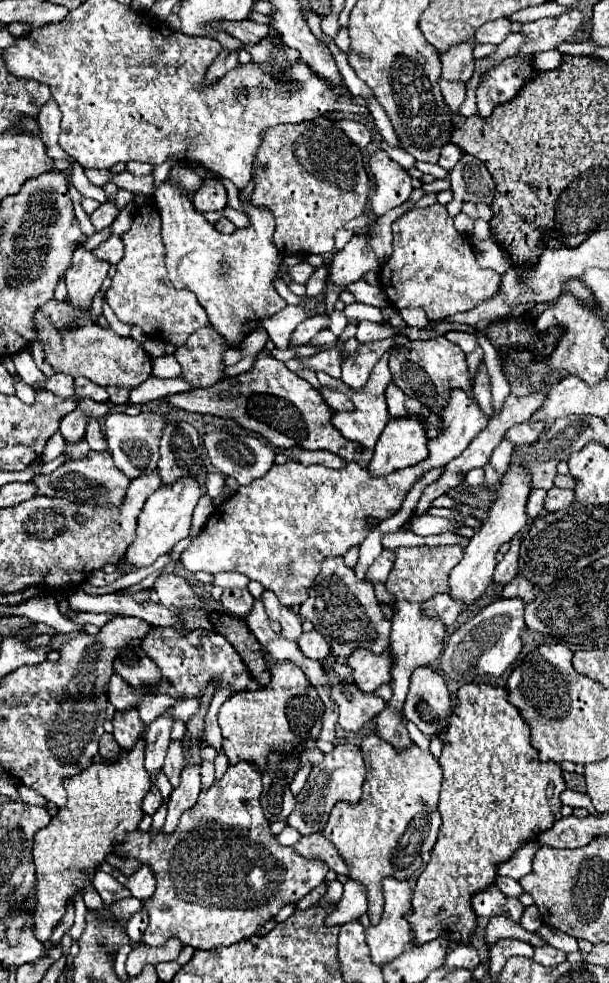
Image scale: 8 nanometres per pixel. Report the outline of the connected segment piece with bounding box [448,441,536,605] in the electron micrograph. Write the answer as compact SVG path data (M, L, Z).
M524 443L524 445L514 445L514 453L512 459L514 463L508 467L508 471L502 475L502 483L498 487L496 493L496 501L490 505L488 511L488 521L476 531L476 535L470 539L470 545L464 549L464 557L462 561L452 569L450 573L450 595L452 597L460 597L460 601L466 601L466 605L474 603L490 585L492 585L492 575L494 575L494 567L496 567L496 551L502 543L510 541L512 535L516 535L518 531L522 531L526 527L528 515L526 515L526 501L530 495L530 469L524 463L526 449L534 447L534 443Z

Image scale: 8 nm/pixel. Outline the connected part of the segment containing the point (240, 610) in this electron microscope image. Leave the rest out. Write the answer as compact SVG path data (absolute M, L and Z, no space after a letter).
M224 589L220 601L224 611L238 617L246 617L254 605L254 597L250 595L248 589Z

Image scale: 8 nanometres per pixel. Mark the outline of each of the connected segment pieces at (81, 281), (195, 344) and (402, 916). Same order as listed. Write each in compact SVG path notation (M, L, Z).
M78 245L72 255L72 263L66 269L66 285L68 285L68 299L76 307L88 307L102 287L102 281L108 275L110 263L104 259L96 259L94 251Z
M211 326L204 327L187 339L185 345L174 351L176 361L182 367L180 379L190 383L192 389L212 387L224 377L226 365L222 363L228 345L220 343L218 334Z
M386 877L382 881L382 887L384 887L384 901L386 901L382 919L378 925L372 925L366 929L366 943L370 947L370 955L376 965L384 965L384 963L390 963L392 959L396 959L412 943L412 937L414 937L412 925L406 919L412 913L412 889L410 889L408 881L398 881L394 877Z

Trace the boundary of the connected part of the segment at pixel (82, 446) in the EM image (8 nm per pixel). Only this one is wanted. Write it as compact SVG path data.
M78 439L76 443L66 443L66 449L64 449L64 455L68 457L68 461L76 461L76 459L84 459L88 455L88 445L86 445L86 439Z

